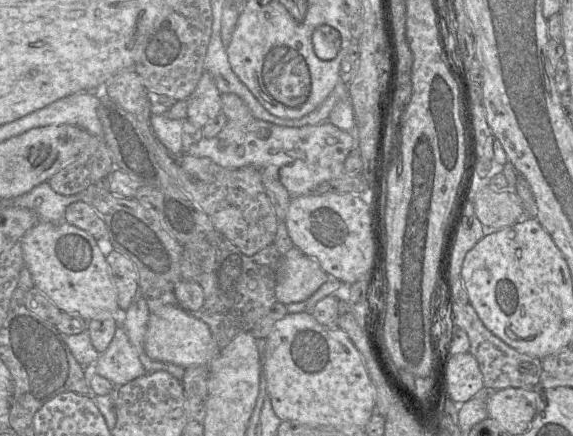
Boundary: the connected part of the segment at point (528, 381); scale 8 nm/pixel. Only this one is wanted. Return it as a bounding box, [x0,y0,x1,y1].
[453,303,543,391]

